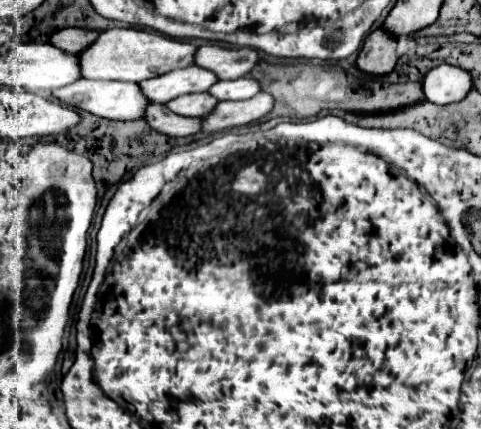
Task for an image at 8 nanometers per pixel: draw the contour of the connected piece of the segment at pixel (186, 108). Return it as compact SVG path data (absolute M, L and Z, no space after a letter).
M196 93L196 95L182 95L176 97L172 101L168 101L168 109L172 109L178 115L184 117L204 117L208 113L212 113L212 109L216 107L216 99L210 93Z

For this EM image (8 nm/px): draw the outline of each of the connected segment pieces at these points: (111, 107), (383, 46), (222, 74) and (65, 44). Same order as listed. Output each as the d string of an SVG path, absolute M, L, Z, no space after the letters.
M80 79L72 85L60 87L52 91L60 101L64 101L66 105L74 107L74 109L84 109L90 111L98 117L106 117L106 119L116 119L116 121L128 121L128 119L144 119L144 113L148 109L148 105L152 105L152 101L148 101L148 97L144 97L144 93L140 93L140 85L138 83L122 83L122 81L90 81L90 79Z
M378 27L364 41L364 47L356 59L358 69L370 75L390 73L398 61L396 47L398 47L398 39L392 37L392 33L388 33L386 29Z
M202 45L196 51L196 65L210 69L218 79L236 79L248 75L252 67L260 61L258 51L250 47L220 47L220 45Z
M68 27L68 29L60 29L50 37L50 43L68 51L68 53L82 53L82 49L88 49L96 39L98 39L100 31L92 31L92 29L80 29L80 27Z

